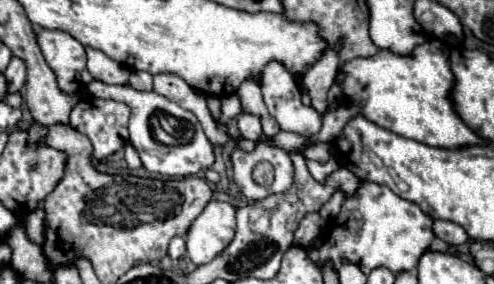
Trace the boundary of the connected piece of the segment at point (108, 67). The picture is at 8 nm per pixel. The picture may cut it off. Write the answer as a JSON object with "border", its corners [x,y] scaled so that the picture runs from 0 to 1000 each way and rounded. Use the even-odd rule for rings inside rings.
{"border":[[[174,162],[174,197],[178,197],[174,239],[190,282],[202,282],[211,296],[255,296],[259,289],[263,246],[231,211],[223,211],[211,183]]]}

